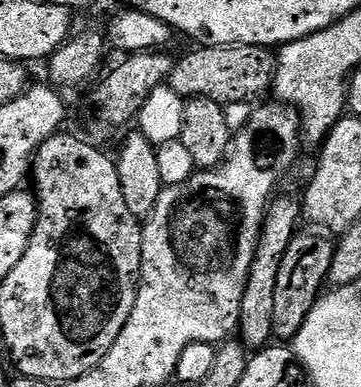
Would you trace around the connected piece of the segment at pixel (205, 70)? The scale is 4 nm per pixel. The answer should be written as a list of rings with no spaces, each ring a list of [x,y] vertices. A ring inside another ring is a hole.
[[[205,46],[195,48],[192,54],[175,58],[175,66],[167,77],[166,85],[170,86],[177,96],[184,100],[208,98],[227,106],[230,102],[241,103],[254,101],[255,97],[267,91],[274,83],[274,53],[264,46]]]

